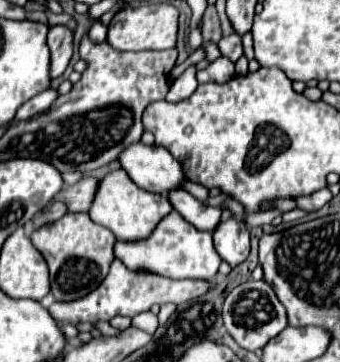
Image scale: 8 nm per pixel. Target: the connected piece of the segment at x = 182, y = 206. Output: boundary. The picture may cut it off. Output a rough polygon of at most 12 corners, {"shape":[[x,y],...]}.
{"shape":[[172,189],[168,201],[196,229],[214,231],[222,215]]}

